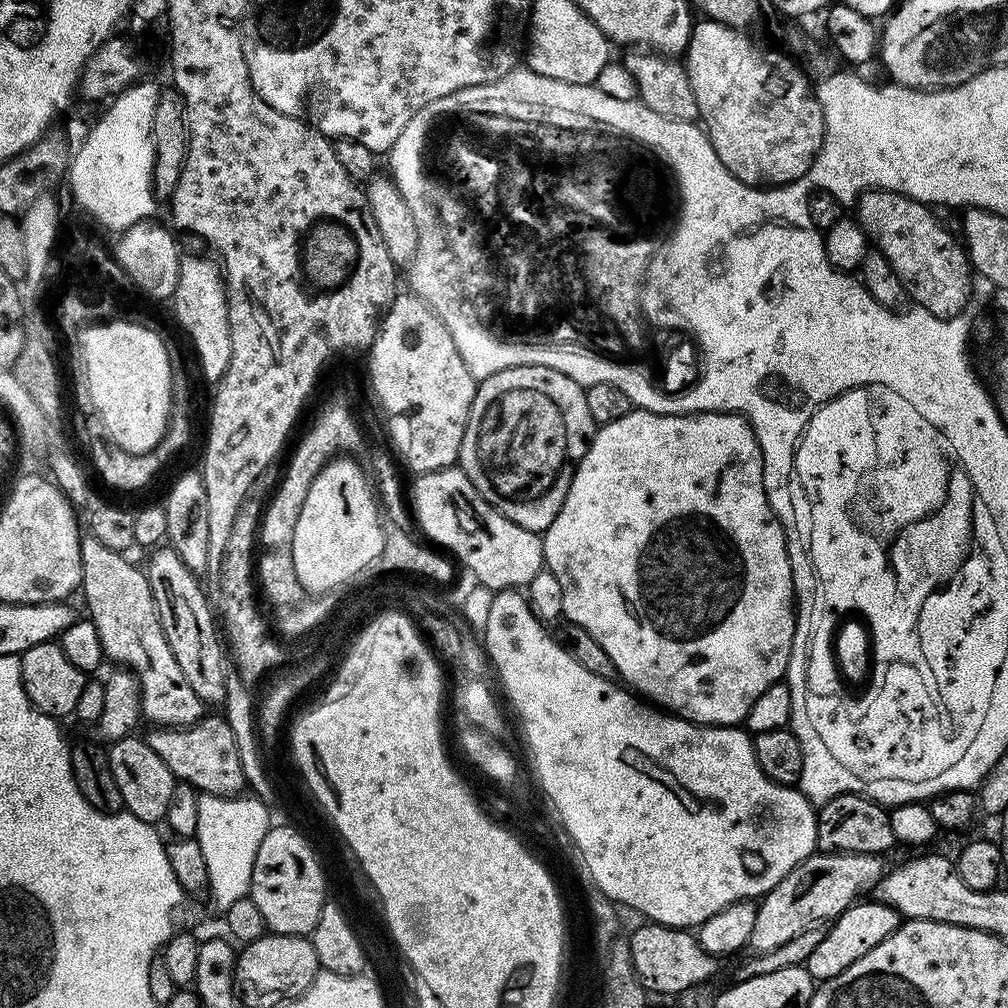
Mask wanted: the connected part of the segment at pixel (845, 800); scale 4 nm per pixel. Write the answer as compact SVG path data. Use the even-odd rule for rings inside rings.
M852 792L819 805L816 813L816 846L821 853L883 857L884 852L890 851L895 844L894 830L890 830L890 812L885 805L875 804L865 796L856 796Z

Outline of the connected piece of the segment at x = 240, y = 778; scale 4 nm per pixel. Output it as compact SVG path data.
M219 715L210 716L181 729L155 727L150 734L147 733L146 739L150 748L169 766L177 781L193 786L199 793L222 798L235 797L246 786L237 743L228 721Z

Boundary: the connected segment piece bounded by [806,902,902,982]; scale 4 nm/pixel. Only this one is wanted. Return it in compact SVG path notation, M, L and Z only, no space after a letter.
M857 902L827 925L826 938L822 938L822 943L810 953L806 965L813 981L823 982L842 974L846 966L854 966L854 962L862 958L862 954L870 954L870 950L874 950L878 942L882 942L895 928L900 927L902 917L899 912L879 902L871 903Z

